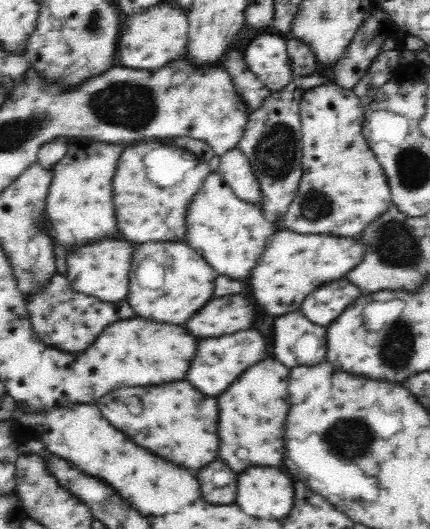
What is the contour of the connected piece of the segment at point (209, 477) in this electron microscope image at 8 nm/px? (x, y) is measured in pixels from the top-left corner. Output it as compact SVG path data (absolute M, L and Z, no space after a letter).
M213 461L197 473L203 497L215 505L229 505L237 495L237 475L227 471L221 461Z

